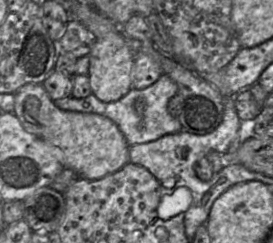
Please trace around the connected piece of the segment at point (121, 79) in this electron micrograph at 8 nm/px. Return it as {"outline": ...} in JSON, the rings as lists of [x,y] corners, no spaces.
{"outline":[[[121,33],[96,38],[88,56],[90,87],[100,101],[118,101],[129,92],[135,54]]]}

